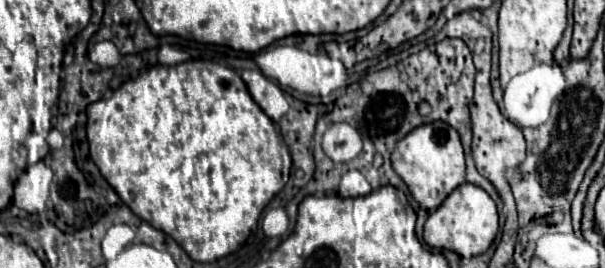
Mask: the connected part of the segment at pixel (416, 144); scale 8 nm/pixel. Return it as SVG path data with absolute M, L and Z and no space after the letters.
M443 121L413 129L405 139L397 143L395 151L391 153L391 163L395 173L409 187L413 199L421 205L421 209L429 213L445 201L449 191L465 183L465 159L459 135Z

